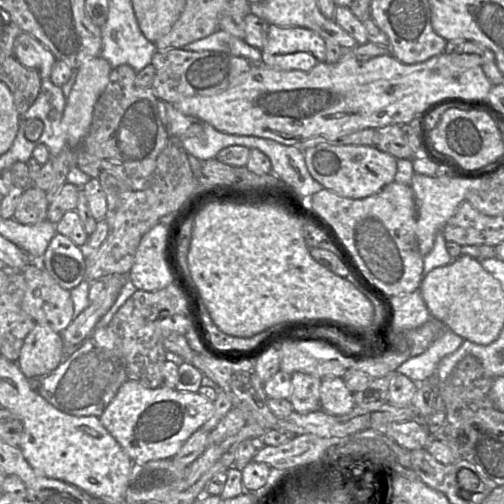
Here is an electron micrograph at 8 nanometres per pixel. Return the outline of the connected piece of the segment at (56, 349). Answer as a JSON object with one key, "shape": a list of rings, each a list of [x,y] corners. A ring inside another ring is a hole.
{"shape":[[[36,324],[25,338],[17,365],[26,378],[42,378],[54,371],[63,359],[61,334]]]}

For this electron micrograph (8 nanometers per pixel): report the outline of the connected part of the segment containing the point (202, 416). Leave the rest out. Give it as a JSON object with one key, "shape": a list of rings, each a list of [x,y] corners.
{"shape":[[[126,380],[99,420],[134,464],[171,459],[186,440],[212,416],[214,404],[197,392],[180,392],[159,387],[150,389]]]}

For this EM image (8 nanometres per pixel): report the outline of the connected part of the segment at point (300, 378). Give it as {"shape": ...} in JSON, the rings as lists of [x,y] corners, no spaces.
{"shape":[[[295,372],[291,375],[291,394],[288,400],[293,411],[309,413],[320,410],[321,380],[310,374]]]}

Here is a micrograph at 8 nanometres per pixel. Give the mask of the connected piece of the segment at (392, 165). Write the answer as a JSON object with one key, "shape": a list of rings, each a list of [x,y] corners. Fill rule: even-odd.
{"shape":[[[320,143],[303,150],[310,175],[324,189],[351,199],[362,199],[378,193],[395,179],[398,159],[376,146],[331,145]]]}

